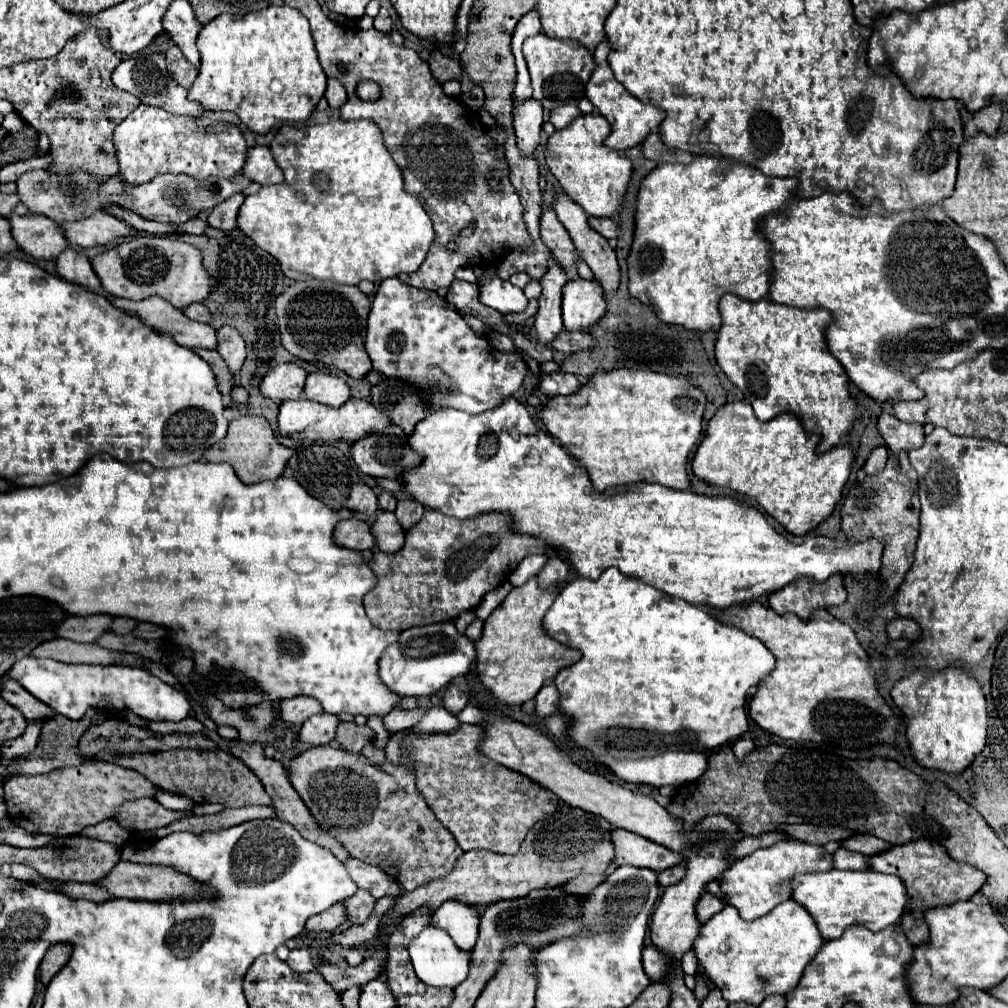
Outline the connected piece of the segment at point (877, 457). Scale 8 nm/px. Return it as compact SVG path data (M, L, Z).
M876 447L870 453L870 457L866 459L866 463L864 463L864 473L866 475L880 473L884 469L884 465L886 465L886 459L888 459L888 449L886 447Z

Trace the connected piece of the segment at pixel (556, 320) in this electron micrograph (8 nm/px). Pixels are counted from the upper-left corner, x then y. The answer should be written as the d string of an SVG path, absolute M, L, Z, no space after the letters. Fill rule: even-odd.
M550 259L550 269L540 279L542 295L540 295L540 309L536 313L536 323L534 323L538 341L542 345L550 345L558 337L558 333L564 331L562 327L562 287L566 285L566 281L568 277L560 269L560 265L556 265Z

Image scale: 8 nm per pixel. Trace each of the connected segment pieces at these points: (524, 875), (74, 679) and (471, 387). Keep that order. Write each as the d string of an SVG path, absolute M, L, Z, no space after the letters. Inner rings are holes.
M562 803L550 817L540 819L534 829L528 831L520 851L516 855L498 855L494 851L466 851L458 857L452 873L420 885L412 893L402 893L396 897L394 905L388 909L382 921L382 929L392 929L404 915L416 909L428 907L434 913L444 901L460 901L464 905L490 905L504 899L526 897L534 889L560 887L572 877L582 873L606 873L612 865L614 847L610 843L612 825L592 813L574 809Z
M26 657L8 671L8 677L16 679L30 695L68 719L80 719L88 707L100 707L128 709L148 721L182 721L190 709L190 703L178 689L160 681L152 673L146 673L144 669L126 665L66 665L54 659Z
M398 277L384 279L372 301L366 329L366 351L372 359L372 365L386 377L398 377L416 383L420 387L420 395L426 397L426 403L432 409L454 407L466 413L482 413L494 409L506 397L514 395L514 391L522 385L528 367L518 353L496 353L488 339L474 335L466 321L444 305L446 301L434 291L410 287L398 281Z

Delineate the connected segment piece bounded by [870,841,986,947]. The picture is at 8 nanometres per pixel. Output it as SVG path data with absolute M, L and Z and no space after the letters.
M912 841L908 845L896 845L894 849L872 855L870 867L880 873L898 875L904 881L904 885L908 889L908 905L906 905L906 911L904 911L904 917L900 923L908 935L908 941L914 947L928 943L928 939L930 939L928 925L924 921L926 909L938 907L938 905L948 905L948 903L952 905L956 901L970 899L972 895L976 895L982 889L982 885L986 881L984 873L980 873L978 869L972 869L972 865L952 861L948 857L948 851L942 845L930 843L930 841Z

